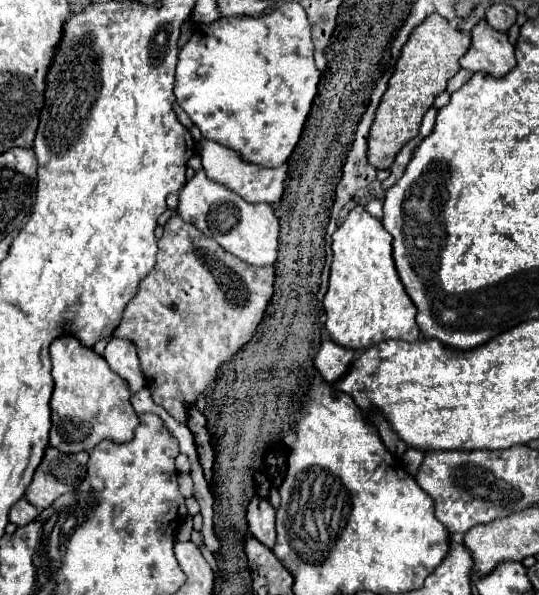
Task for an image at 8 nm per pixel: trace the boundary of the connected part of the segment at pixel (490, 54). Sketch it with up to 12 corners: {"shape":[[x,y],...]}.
{"shape":[[479,20],[461,68],[505,76],[517,62],[505,32]]}

